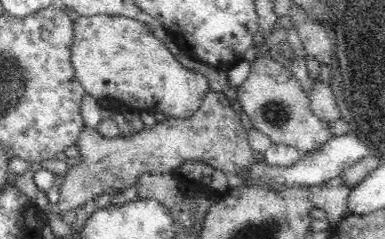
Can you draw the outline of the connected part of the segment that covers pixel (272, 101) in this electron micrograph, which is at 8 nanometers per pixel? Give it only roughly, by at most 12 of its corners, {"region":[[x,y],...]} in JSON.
{"region":[[272,53],[251,62],[237,98],[252,126],[301,154],[329,122]]}

